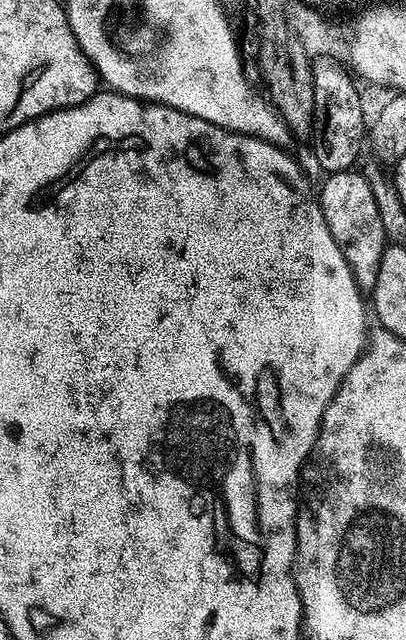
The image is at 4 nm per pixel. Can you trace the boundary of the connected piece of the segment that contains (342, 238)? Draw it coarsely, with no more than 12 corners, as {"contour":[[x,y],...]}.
{"contour":[[356,168],[325,178],[330,236],[361,291],[386,245],[374,192]]}

